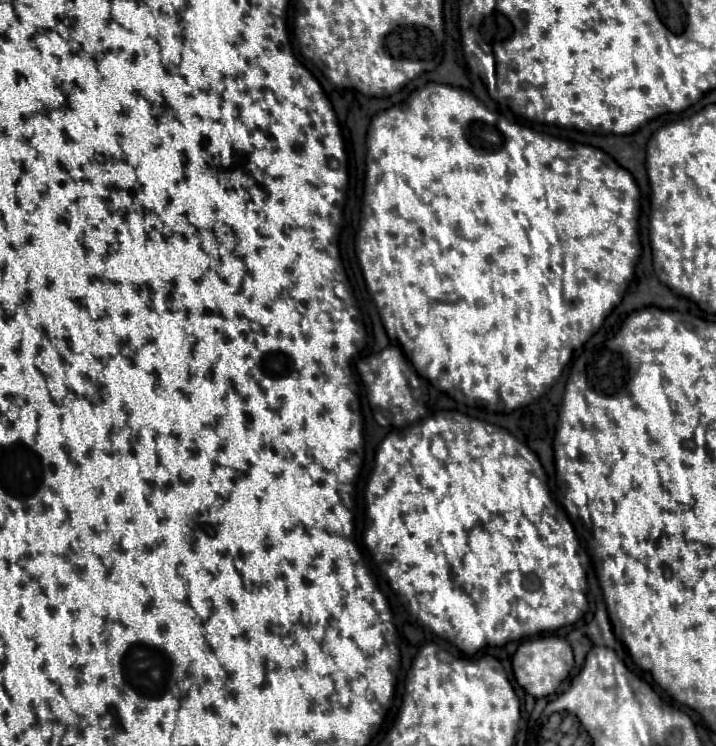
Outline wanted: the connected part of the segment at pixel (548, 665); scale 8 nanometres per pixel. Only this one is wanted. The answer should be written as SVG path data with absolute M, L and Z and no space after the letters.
M542 636L542 638L526 640L524 644L518 646L518 650L512 658L516 682L534 698L544 698L544 696L554 694L558 690L560 682L566 680L566 676L570 674L572 666L574 666L572 648L564 638L558 638L558 636Z

